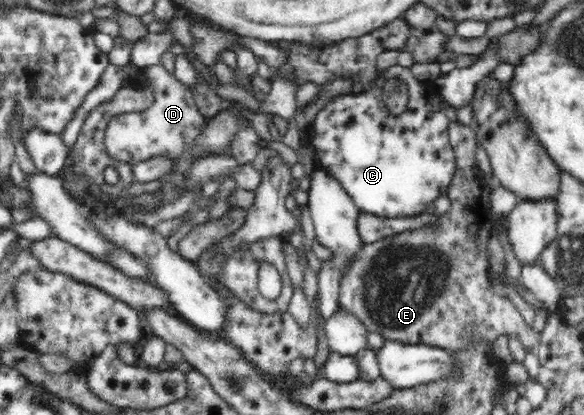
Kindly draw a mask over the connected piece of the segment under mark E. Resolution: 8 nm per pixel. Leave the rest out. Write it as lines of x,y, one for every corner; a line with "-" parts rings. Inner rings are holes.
459,120
452,121
449,124
449,141
458,164
458,172
455,172
448,187
452,208
448,210
448,214
438,216
439,223
436,228
420,228
387,236
372,244
366,243
343,272
338,298
339,309
336,312
348,312
351,316
356,316
366,330
381,334
386,341
458,351
464,348
464,345
476,344
475,336
494,341
500,334
507,334
520,339
527,353
534,352
540,334
524,322
520,312
508,298
504,299
490,290
486,244
494,230
480,228
480,224
488,222
490,218
488,196
494,184
476,168
475,132
470,125
464,125

